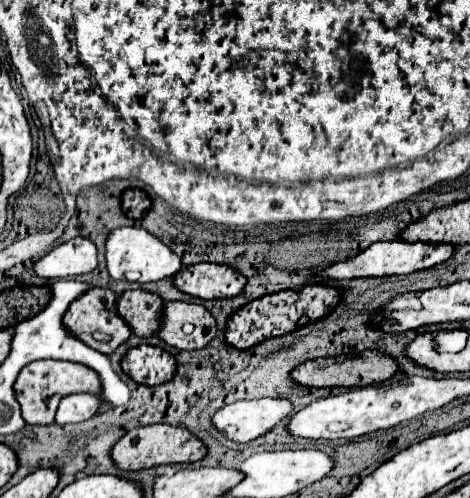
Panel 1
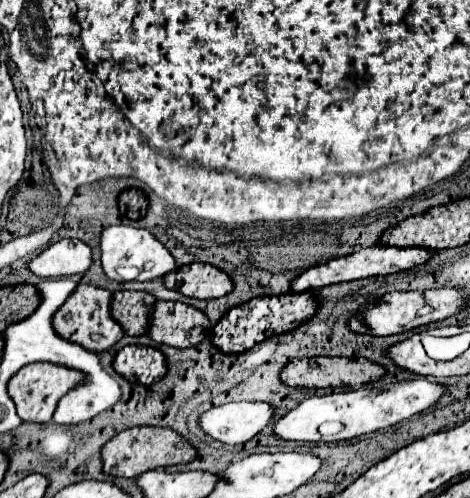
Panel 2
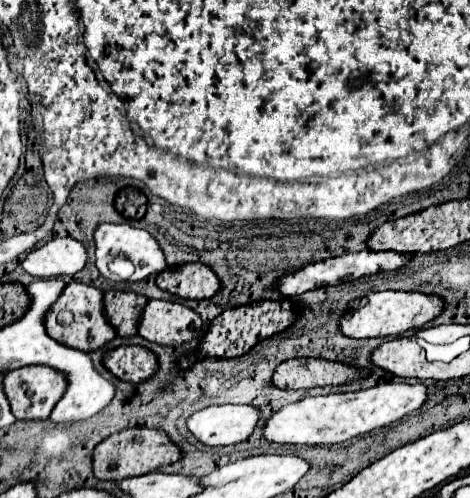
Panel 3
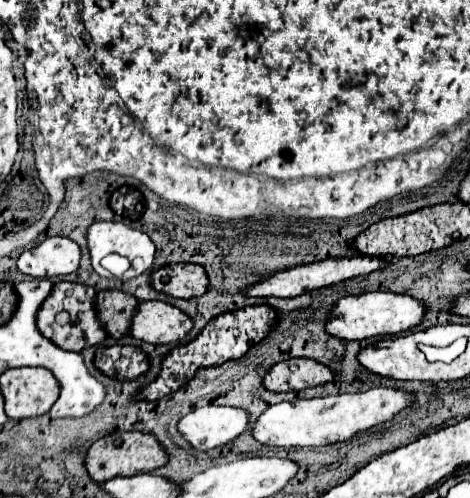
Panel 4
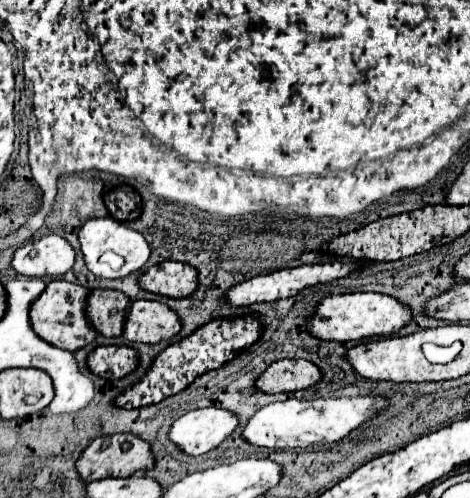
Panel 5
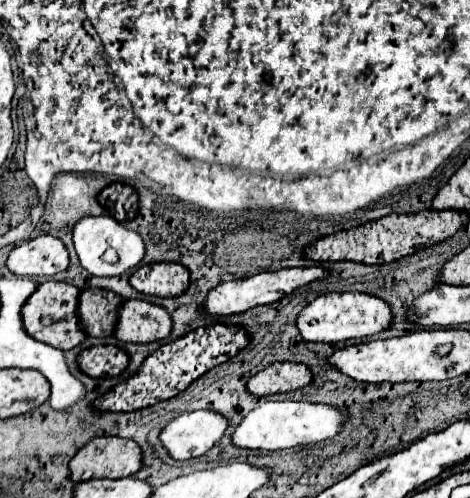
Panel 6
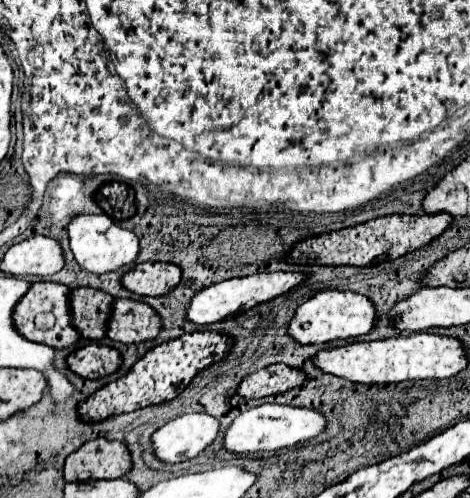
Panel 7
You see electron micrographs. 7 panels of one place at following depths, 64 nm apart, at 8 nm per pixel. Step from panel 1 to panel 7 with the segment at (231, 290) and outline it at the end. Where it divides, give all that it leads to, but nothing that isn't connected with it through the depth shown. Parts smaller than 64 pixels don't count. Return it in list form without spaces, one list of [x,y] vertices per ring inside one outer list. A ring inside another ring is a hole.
[[[166,262],[136,264],[120,278],[122,286],[142,296],[160,296],[170,292],[180,282],[180,268]]]

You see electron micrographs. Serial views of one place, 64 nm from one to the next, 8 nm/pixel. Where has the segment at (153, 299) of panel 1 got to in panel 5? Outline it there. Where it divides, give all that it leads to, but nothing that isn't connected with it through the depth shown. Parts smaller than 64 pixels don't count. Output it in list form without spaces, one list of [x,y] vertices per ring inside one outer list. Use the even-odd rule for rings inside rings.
[[[90,290],[86,300],[86,316],[102,336],[120,336],[124,328],[130,298],[118,290]]]

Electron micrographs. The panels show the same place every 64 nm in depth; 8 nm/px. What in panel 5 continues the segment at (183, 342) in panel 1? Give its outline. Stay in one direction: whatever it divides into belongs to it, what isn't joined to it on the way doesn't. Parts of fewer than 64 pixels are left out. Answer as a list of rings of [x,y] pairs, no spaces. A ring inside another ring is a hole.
[[[134,300],[130,302],[126,324],[122,336],[130,342],[158,344],[170,340],[180,332],[180,322],[176,312],[172,312],[162,302]]]

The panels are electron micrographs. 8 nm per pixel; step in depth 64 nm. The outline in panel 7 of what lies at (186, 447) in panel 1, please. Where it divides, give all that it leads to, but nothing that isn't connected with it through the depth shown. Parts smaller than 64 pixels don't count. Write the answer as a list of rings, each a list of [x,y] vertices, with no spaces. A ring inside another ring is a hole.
[[[96,438],[66,458],[64,480],[112,480],[122,478],[130,468],[132,462],[124,442],[108,442],[104,438]]]

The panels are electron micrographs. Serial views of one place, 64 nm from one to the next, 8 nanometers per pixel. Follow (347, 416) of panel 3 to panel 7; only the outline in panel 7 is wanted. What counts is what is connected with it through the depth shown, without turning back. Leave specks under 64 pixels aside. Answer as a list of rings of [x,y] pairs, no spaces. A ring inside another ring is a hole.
[[[262,404],[240,414],[224,434],[224,450],[234,454],[252,454],[260,450],[280,450],[294,446],[298,442],[318,436],[326,428],[326,418],[316,410],[280,406],[280,404]]]

